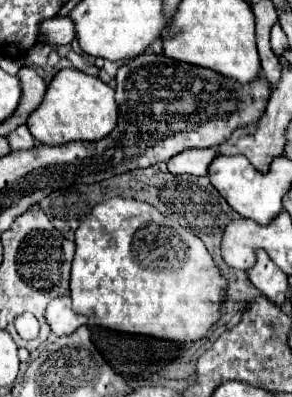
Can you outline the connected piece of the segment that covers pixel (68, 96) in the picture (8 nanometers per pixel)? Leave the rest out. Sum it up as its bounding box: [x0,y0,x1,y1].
[27,69,117,145]

